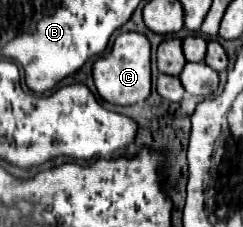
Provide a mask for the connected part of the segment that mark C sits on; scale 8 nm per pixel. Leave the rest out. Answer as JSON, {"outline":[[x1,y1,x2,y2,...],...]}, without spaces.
{"outline":[[120,33,110,53,102,55,92,69,98,95,112,105,134,105,148,99,152,89,150,41,142,33]]}

